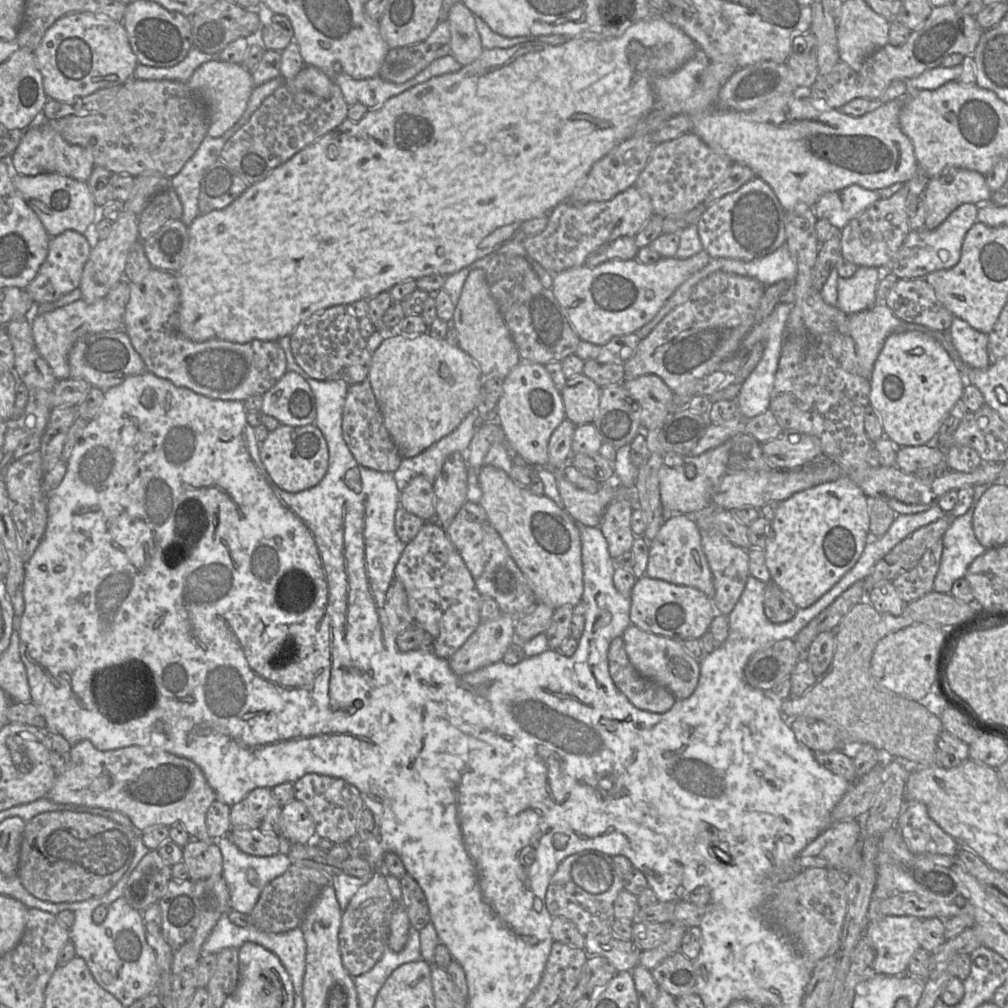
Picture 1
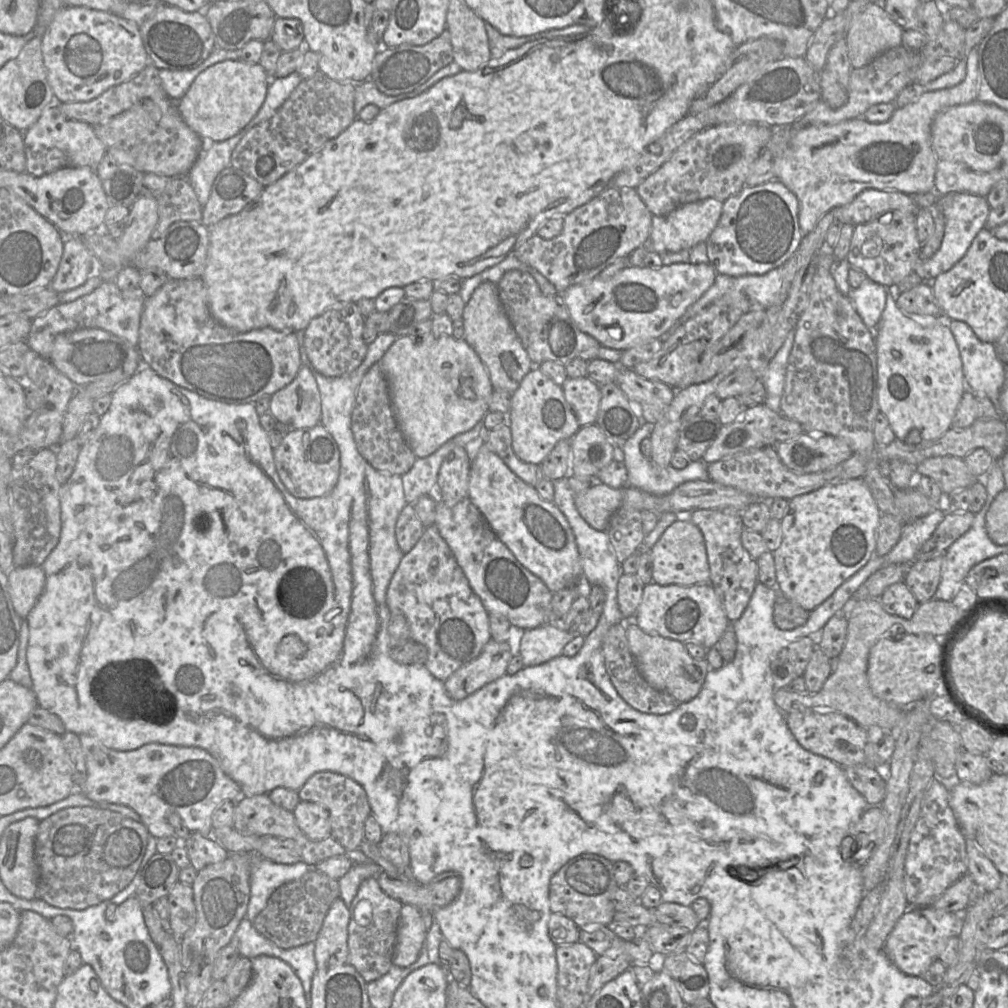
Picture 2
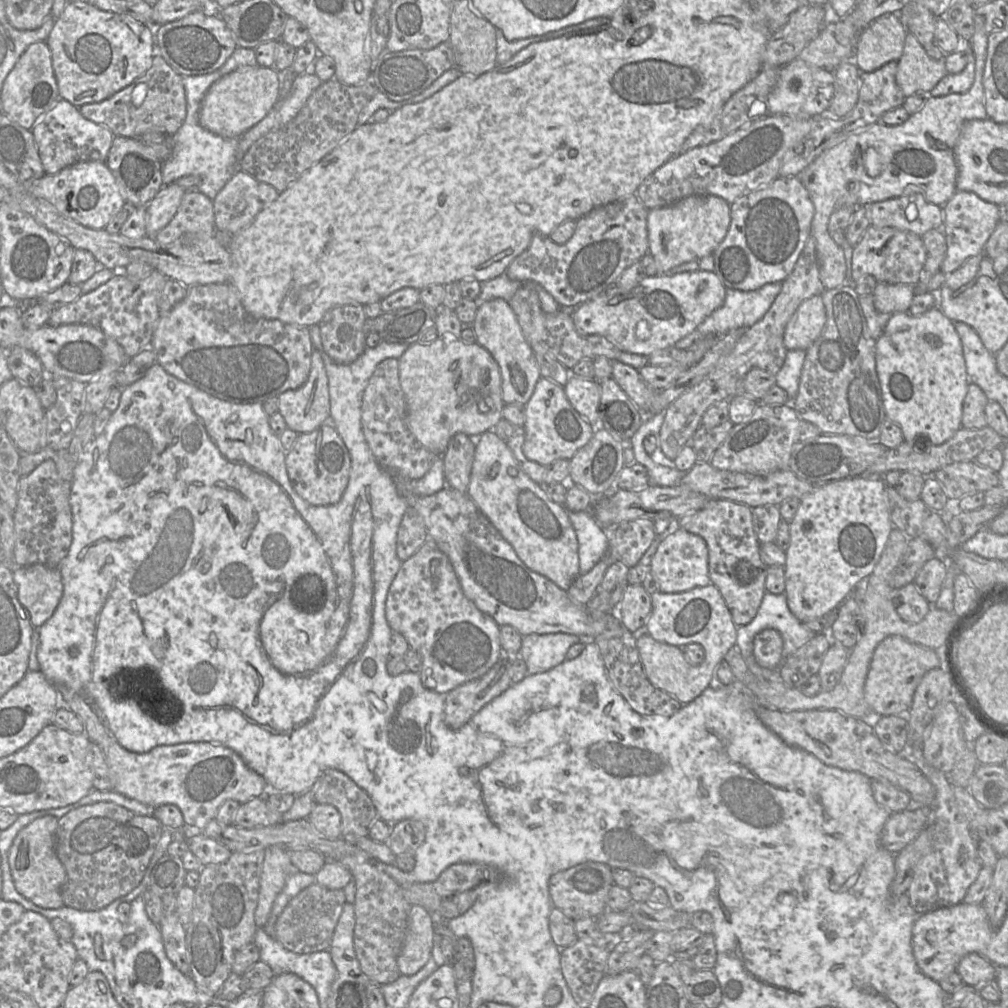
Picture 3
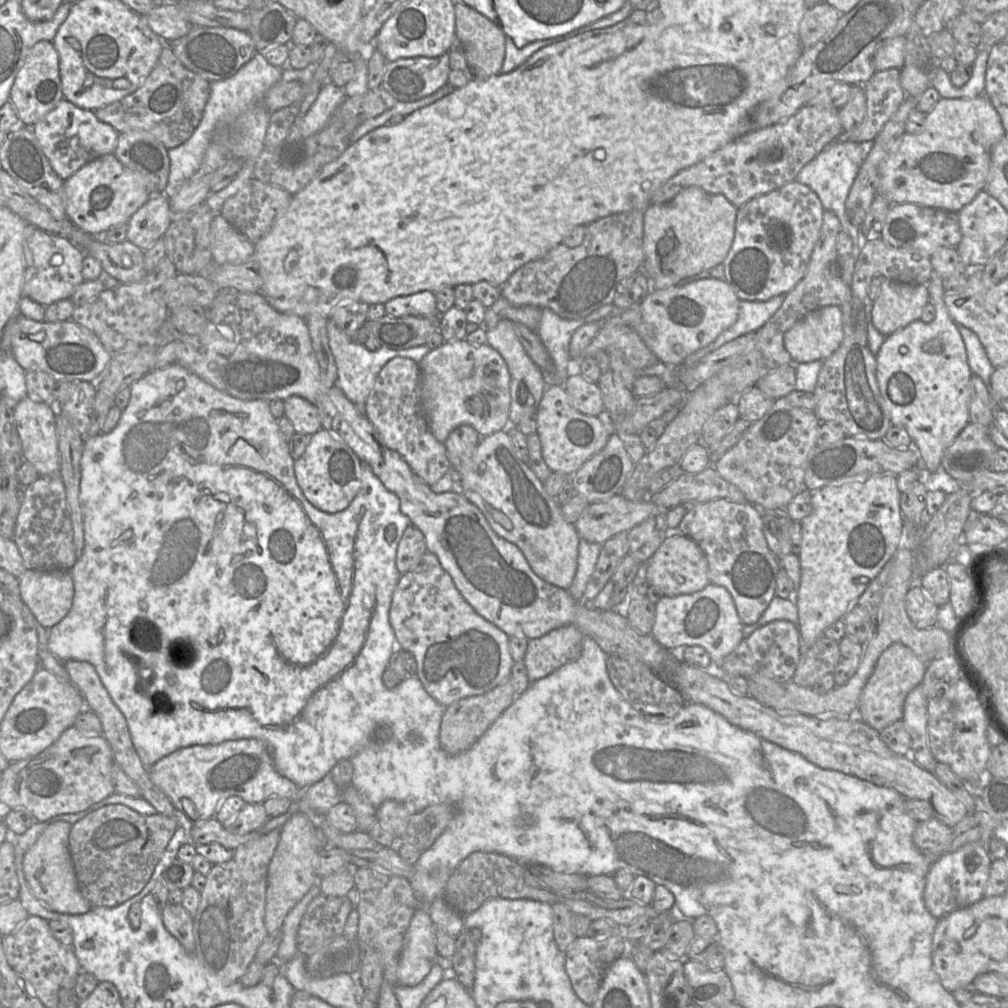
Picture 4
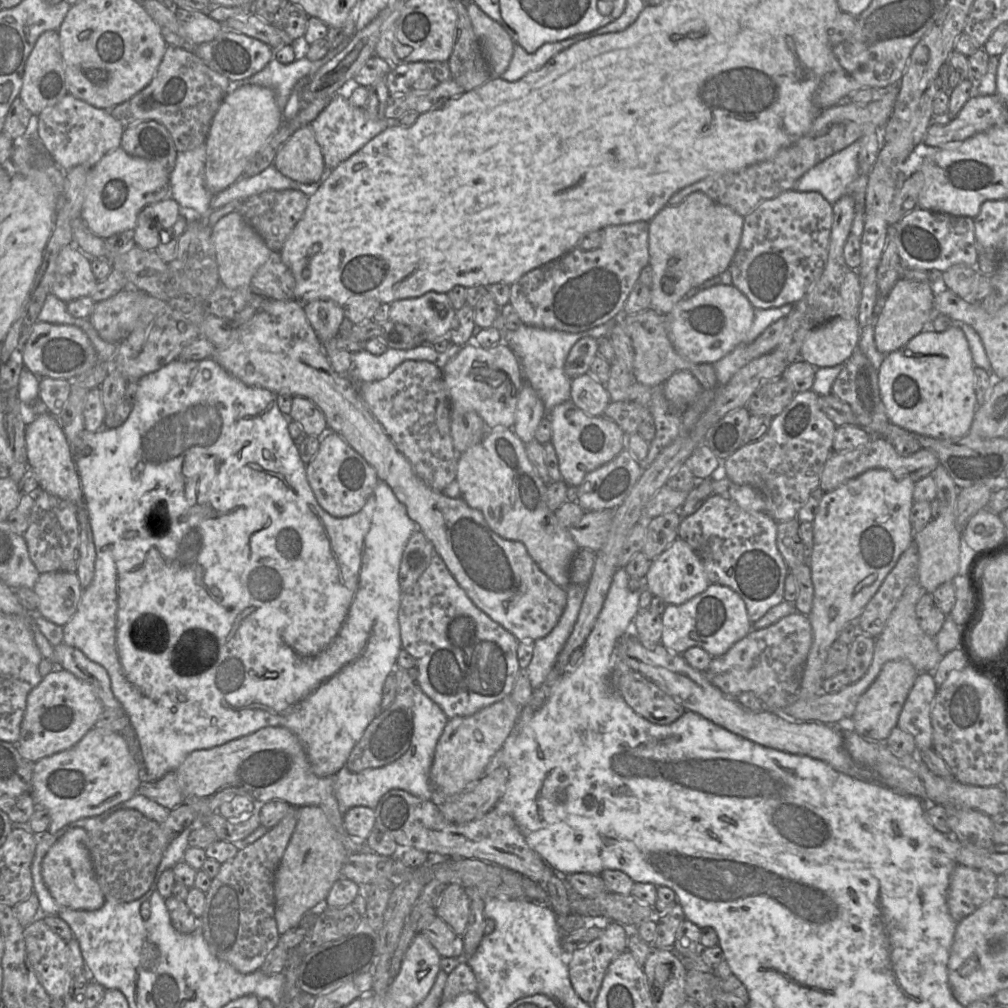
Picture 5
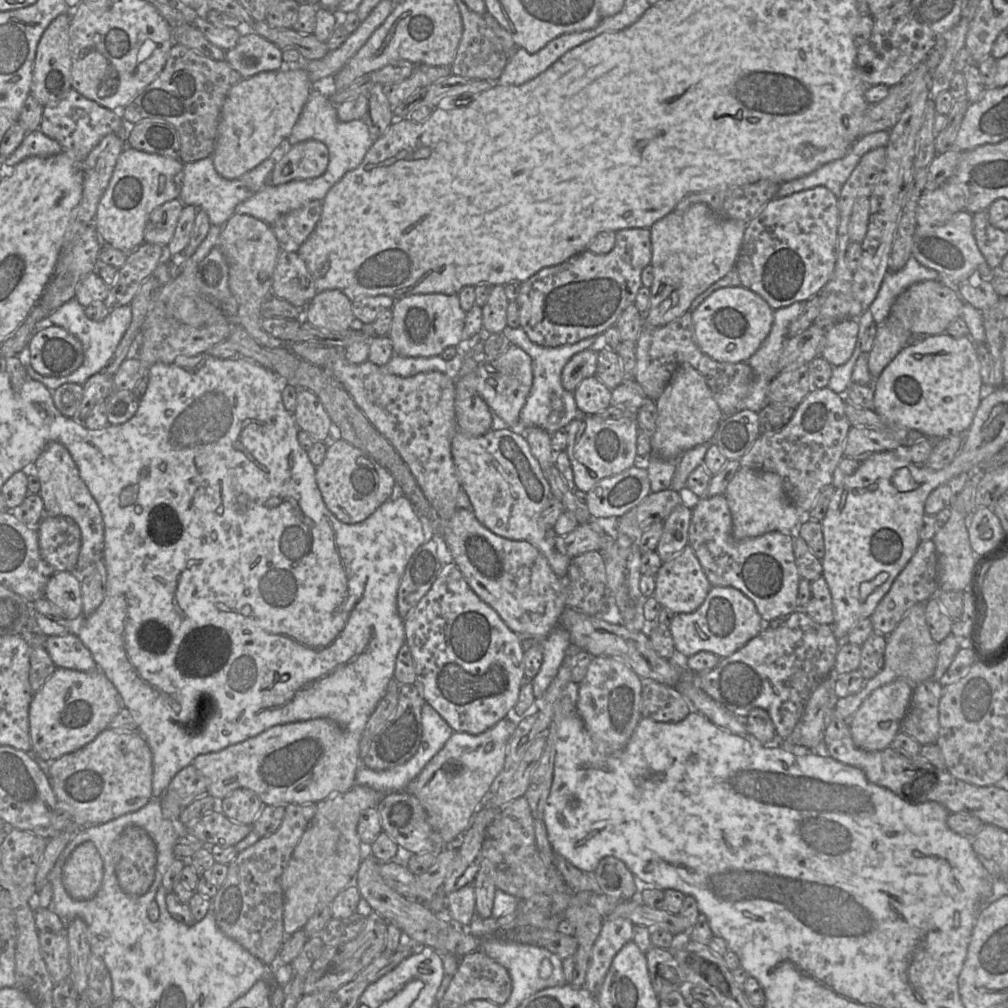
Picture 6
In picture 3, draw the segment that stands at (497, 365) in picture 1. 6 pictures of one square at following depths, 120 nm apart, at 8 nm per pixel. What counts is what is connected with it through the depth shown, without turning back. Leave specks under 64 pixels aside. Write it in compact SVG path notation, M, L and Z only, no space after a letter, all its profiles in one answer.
M495 298L477 308L473 321L476 342L484 347L497 362L501 373L502 399L505 404L525 405L542 377L534 353L525 340L517 318L509 304Z

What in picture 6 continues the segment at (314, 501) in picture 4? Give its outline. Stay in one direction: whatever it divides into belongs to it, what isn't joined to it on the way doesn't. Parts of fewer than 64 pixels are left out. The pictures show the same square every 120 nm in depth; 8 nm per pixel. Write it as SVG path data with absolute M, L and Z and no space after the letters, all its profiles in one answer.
M330 438L321 465L316 467L315 481L328 510L344 524L357 524L369 518L397 491L394 476L361 449L341 438Z

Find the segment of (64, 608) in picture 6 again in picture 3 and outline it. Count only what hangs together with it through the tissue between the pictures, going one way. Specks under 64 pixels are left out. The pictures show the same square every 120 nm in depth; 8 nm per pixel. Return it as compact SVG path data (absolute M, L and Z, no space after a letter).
M41 564L12 567L20 603L27 609L33 627L42 626L55 612L63 596L58 568Z

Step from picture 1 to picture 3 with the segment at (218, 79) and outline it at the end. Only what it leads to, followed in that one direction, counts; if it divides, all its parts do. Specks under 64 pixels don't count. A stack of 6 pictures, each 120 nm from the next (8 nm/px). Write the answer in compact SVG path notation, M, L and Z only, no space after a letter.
M241 66L215 81L199 110L199 123L224 138L239 138L260 122L279 101L279 77L274 67Z

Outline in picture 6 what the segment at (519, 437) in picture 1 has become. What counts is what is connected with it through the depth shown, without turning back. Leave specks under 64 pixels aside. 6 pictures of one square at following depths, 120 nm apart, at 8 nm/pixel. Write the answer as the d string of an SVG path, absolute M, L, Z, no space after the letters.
M578 414L566 425L567 436L565 452L573 471L576 489L587 493L599 480L617 475L634 466L637 457L637 420L617 420L605 422L596 416Z

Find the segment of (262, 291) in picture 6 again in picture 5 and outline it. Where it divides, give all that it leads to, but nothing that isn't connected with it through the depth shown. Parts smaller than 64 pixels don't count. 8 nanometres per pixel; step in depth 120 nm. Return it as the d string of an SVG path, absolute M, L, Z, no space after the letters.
M236 211L225 215L214 225L211 238L221 282L229 289L249 287L255 272L271 254L263 238Z

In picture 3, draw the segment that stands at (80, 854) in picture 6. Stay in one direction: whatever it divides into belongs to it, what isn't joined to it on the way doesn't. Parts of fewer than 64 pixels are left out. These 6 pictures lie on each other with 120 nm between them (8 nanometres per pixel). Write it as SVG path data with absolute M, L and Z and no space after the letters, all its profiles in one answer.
M47 815L35 819L16 835L8 855L9 867L17 892L44 909L59 909L64 906L60 891L66 879L66 870L55 850L57 827L57 817Z

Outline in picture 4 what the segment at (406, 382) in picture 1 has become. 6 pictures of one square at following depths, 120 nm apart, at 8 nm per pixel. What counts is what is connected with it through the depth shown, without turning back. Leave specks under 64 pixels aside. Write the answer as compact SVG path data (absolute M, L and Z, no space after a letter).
M465 339L447 341L431 349L418 365L421 407L439 442L445 443L451 431L460 425L470 425L484 436L511 425L510 374L502 356L490 345L472 345Z

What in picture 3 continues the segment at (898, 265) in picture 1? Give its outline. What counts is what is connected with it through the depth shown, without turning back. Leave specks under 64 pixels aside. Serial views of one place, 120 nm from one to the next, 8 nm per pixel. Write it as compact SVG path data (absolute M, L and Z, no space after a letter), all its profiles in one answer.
M957 191L943 206L943 234L946 235L947 251L941 272L950 274L969 258L980 254L996 226L1001 221L999 206L980 198L974 192Z

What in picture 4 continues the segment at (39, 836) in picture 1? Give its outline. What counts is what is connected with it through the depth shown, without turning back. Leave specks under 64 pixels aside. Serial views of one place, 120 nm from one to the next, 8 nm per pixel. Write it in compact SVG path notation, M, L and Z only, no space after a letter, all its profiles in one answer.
M123 804L105 805L72 824L69 852L83 897L96 907L115 907L137 895L150 880L179 823L176 816L142 815Z

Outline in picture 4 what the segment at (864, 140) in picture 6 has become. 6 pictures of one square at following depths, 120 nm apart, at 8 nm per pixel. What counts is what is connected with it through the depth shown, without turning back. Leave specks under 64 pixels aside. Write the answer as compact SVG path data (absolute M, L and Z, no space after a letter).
M835 141L809 162L795 178L797 182L808 186L818 196L825 211L831 211L837 216L842 230L848 233L852 240L853 258L858 258L865 240L863 234L859 233L859 229L850 222L846 214L846 200L853 182L873 145L873 141L866 141L860 143L860 145L852 141Z

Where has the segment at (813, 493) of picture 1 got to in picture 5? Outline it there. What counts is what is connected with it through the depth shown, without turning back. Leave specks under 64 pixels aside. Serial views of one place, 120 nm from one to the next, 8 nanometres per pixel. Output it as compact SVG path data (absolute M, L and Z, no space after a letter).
M870 469L848 480L836 489L825 492L817 514L812 521L813 549L809 567L814 586L812 608L807 615L813 633L813 641L805 663L798 694L810 698L822 692L824 665L830 646L841 629L849 622L856 622L866 604L894 568L901 554L913 542L914 531L910 523L915 482L910 478L897 478L884 469Z

